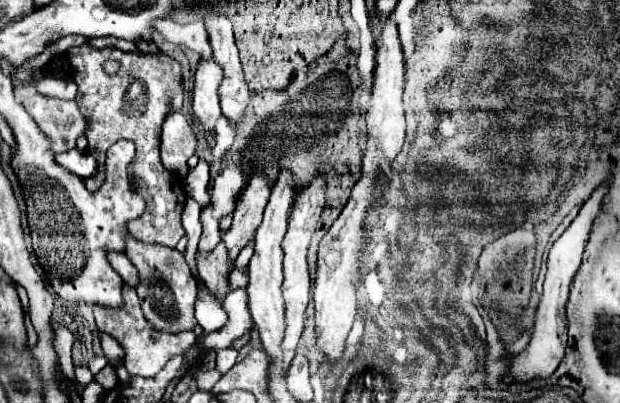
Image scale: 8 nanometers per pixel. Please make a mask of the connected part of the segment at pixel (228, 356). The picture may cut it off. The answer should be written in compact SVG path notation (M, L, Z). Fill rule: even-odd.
M222 349L222 351L218 351L218 357L216 357L216 371L220 373L220 375L226 375L230 369L232 369L232 365L236 363L236 355L238 355L238 351L234 351L234 349Z

